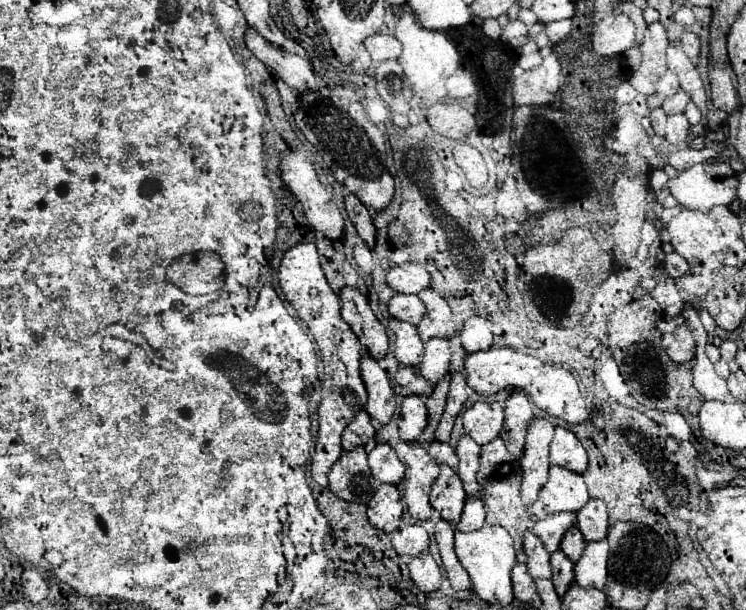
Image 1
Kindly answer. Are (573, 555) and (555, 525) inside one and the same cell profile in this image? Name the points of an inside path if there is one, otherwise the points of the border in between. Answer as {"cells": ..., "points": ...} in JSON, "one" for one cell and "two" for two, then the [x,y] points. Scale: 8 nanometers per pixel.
{"cells":"two","points":[[559,549],[564,532],[571,525],[574,524]]}

